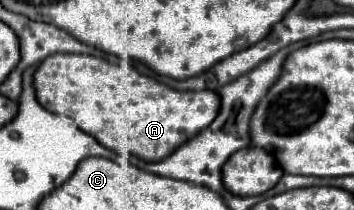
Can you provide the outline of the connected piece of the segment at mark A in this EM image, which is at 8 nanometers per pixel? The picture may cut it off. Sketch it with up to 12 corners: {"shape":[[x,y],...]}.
{"shape":[[57,53],[39,105],[115,153],[159,161],[219,113],[125,59]]}

